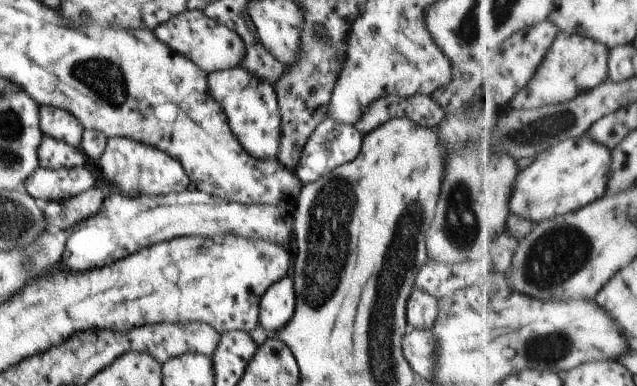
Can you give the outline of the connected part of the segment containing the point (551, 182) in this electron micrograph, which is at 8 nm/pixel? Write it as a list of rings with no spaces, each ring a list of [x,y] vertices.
[[[584,135],[565,140],[539,154],[528,168],[520,172],[510,202],[511,214],[530,219],[537,224],[594,204],[609,192],[613,160],[613,150],[594,140],[594,137]]]

